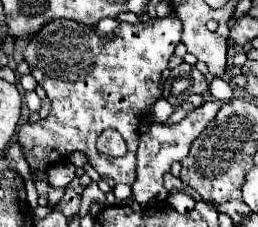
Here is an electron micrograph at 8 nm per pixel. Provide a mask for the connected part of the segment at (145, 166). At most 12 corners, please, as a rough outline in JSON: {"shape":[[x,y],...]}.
{"shape":[[205,102],[177,124],[153,122],[153,144],[139,144],[131,198],[147,204],[173,160],[215,118]]}

